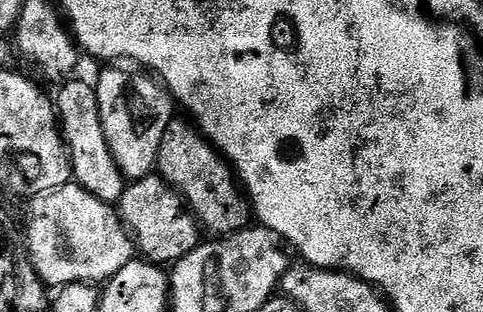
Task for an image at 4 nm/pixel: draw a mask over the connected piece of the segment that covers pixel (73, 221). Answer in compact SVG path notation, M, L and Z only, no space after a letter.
M74 181L66 183L60 189L48 191L44 195L33 196L30 208L26 211L24 223L24 242L26 251L39 278L50 289L61 289L73 283L105 284L124 265L135 258L136 248L129 231L111 204L86 191Z

